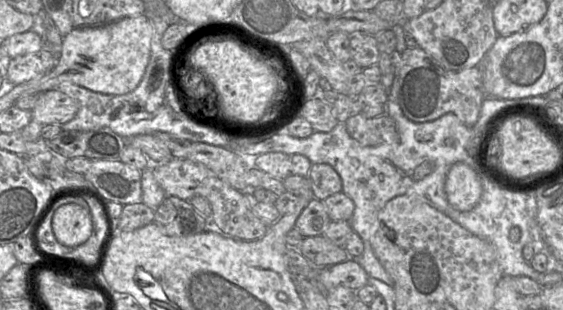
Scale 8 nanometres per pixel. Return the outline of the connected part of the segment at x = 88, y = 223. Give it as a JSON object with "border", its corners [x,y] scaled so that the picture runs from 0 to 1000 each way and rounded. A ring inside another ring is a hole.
{"border":[[[140,639],[112,642],[96,681],[92,742],[99,771],[123,797],[149,787],[167,745],[162,677]]]}

